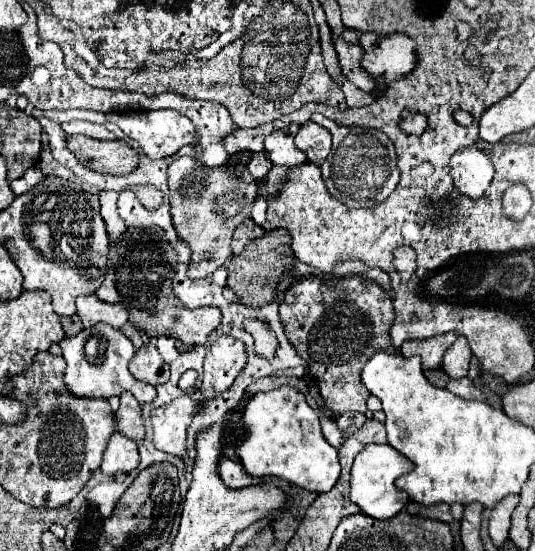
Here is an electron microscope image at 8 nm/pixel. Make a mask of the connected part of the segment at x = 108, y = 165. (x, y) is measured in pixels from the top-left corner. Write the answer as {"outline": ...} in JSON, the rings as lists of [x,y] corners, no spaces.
{"outline":[[[69,136],[67,146],[75,154],[75,158],[93,172],[123,176],[133,172],[139,164],[137,150],[121,140],[105,142],[87,136]]]}

